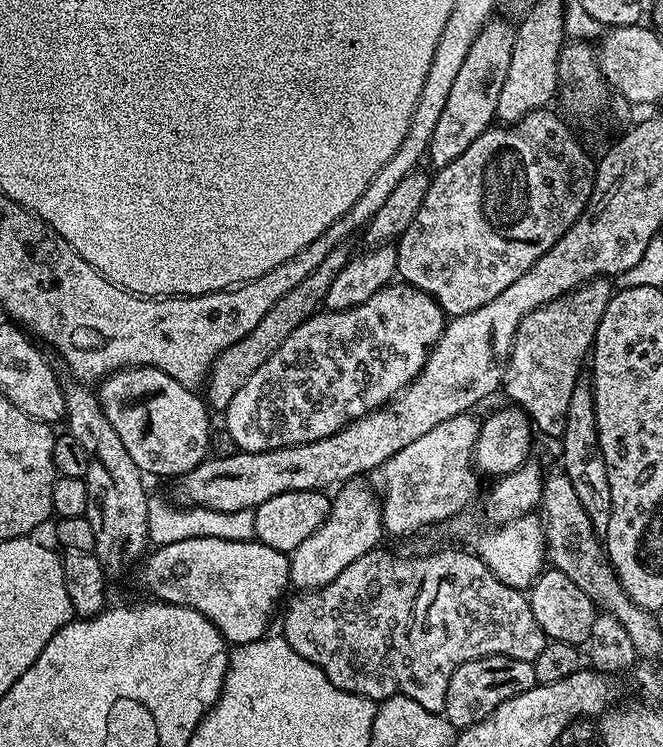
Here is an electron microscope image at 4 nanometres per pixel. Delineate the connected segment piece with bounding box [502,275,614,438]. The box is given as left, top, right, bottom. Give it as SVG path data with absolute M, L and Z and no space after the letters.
M605 275L585 280L581 286L551 300L542 308L536 308L520 320L516 337L512 340L512 350L508 354L508 363L504 365L502 392L512 399L509 401L513 405L528 413L537 433L563 437L570 394L574 394L574 386L581 375L579 363L586 358L585 349L584 352L580 348L574 349L572 356L568 353L568 344L563 334L552 324L554 311L558 323L572 324L574 335L584 336L587 332L588 335L594 334L602 322L602 314L606 314L606 306L614 291L612 284L613 281Z

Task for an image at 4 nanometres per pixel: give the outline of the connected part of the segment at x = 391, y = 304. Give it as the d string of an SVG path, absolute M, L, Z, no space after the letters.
M391 282L352 308L317 312L302 322L234 394L226 410L226 431L233 445L241 452L295 448L297 444L333 436L351 421L391 405L425 370L430 350L440 343L445 329L446 313L439 301L431 293L407 282Z

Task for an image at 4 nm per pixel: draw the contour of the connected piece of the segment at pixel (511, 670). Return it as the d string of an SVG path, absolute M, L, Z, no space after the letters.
M483 656L466 662L458 666L458 670L454 670L446 686L443 715L448 717L453 729L463 730L486 718L498 706L502 706L502 702L535 688L536 685L536 675L531 660L519 660L509 656Z

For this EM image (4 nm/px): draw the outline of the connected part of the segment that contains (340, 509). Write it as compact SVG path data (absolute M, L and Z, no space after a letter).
M357 478L347 481L335 489L336 497L330 500L328 517L290 554L292 575L290 584L296 590L315 590L330 583L350 562L362 558L377 547L376 544L386 536L382 500L372 493L368 484Z

